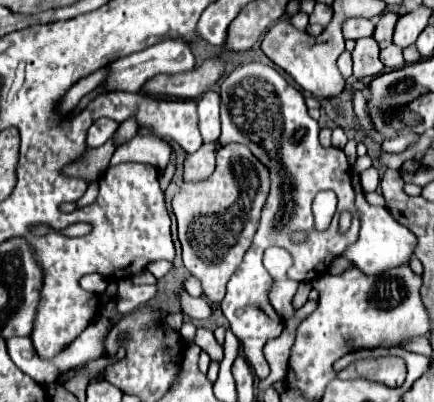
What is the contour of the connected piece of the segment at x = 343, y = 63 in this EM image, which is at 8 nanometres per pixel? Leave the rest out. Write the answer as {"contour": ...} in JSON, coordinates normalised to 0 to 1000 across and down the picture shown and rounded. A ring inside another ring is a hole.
{"contour":[[[797,107],[797,122],[802,127],[793,127],[788,137],[783,137],[783,147],[779,147],[779,172],[783,172],[783,182],[788,182],[788,192],[793,197],[802,197],[806,187],[811,187],[811,142],[806,142],[806,107]]]}

